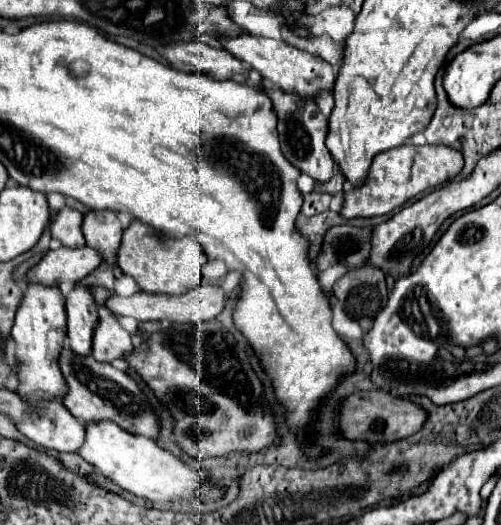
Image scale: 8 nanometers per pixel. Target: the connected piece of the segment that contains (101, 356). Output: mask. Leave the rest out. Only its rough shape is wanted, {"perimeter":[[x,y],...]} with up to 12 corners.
{"perimeter":[[113,315],[99,319],[93,357],[111,363],[131,355],[129,333]]}

